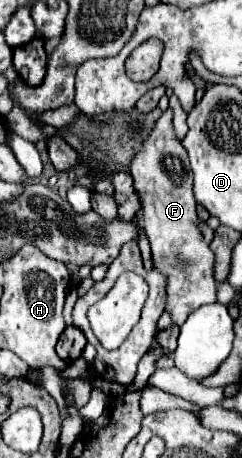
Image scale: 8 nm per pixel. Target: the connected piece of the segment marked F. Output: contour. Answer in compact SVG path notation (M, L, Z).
M170 108L164 110L144 140L144 148L132 160L130 174L142 198L142 224L152 246L154 266L166 278L166 312L172 316L174 326L182 326L190 312L216 300L216 280L214 252L210 250L212 230L198 224L190 162L184 146L174 136Z

